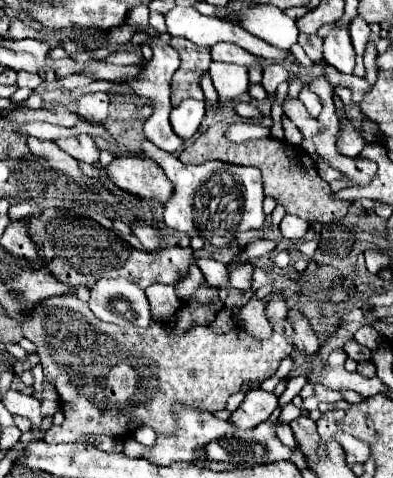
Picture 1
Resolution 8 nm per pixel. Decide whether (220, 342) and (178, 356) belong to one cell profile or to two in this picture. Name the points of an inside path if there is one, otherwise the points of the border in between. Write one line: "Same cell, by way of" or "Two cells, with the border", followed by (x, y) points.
Same cell, by way of (200, 355)

